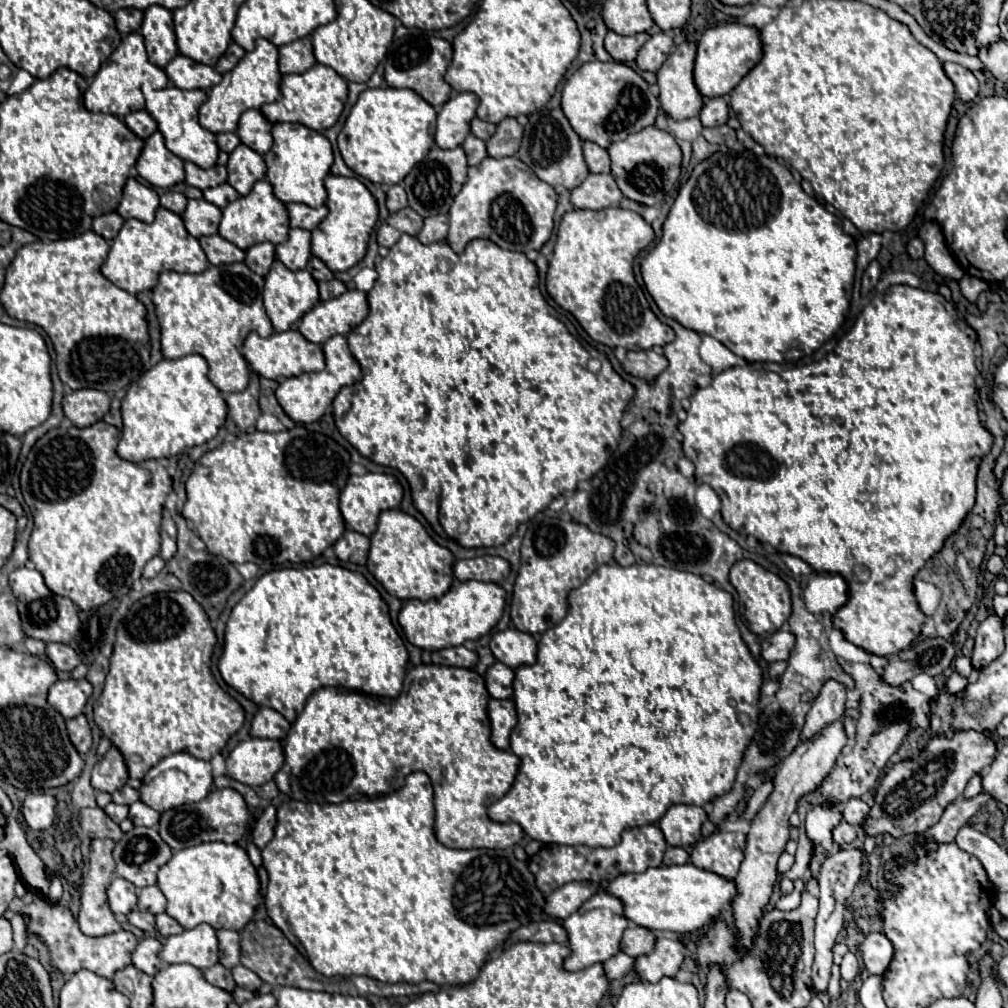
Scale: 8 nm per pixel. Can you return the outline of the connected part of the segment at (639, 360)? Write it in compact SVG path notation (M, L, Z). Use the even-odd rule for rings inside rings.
M653 349L645 351L629 351L625 361L621 363L629 375L641 379L655 379L668 366L668 361L663 354L656 353Z

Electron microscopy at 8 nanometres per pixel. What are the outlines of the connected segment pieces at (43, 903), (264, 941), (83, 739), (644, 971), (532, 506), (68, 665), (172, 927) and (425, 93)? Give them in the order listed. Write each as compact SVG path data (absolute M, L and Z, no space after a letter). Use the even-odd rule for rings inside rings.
M27 889L25 897L15 897L11 901L9 909L25 919L27 935L35 935L45 943L45 947L49 949L51 965L57 971L61 971L65 977L71 977L73 973L87 969L105 979L111 979L115 971L119 971L131 963L131 953L135 951L135 947L139 943L133 933L123 931L123 929L117 933L105 935L105 937L83 935L79 931L79 923L77 923L75 915L71 913L69 907L65 907L61 903L53 903L49 897L33 891L33 889Z
M249 923L241 933L241 965L257 973L265 983L269 985L291 985L299 989L311 989L311 991L329 991L329 993L341 993L341 995L377 995L377 997L399 997L399 995L411 995L411 985L399 983L381 983L371 977L323 977L313 971L309 961L289 943L289 939L275 927L263 923Z
M79 715L75 719L67 721L67 735L73 743L73 747L77 747L79 755L85 755L91 747L91 729L87 725L85 715Z
M659 939L655 951L635 959L635 971L643 981L657 983L661 977L673 977L683 963L683 943L677 939Z
M401 235L399 241L389 249L387 257L383 257L381 261L375 263L375 271L379 273L379 277L377 277L373 289L367 293L369 315L365 317L365 321L363 321L361 325L357 325L357 327L347 335L349 351L351 351L353 357L357 359L357 363L359 363L359 367L361 367L361 371L363 371L363 379L361 379L359 383L355 383L355 385L343 387L343 389L337 393L337 397L335 397L335 401L333 401L333 419L335 419L335 425L337 425L339 433L341 433L341 435L343 435L343 437L345 437L345 439L363 455L363 457L367 457L367 459L371 459L371 461L375 461L375 463L379 463L379 465L397 469L397 471L403 473L403 477L407 479L407 483L409 483L409 487L411 487L413 505L415 505L417 511L429 521L429 525L433 527L433 531L435 531L437 535L447 537L447 539L453 539L455 543L459 543L461 547L467 547L467 549L471 549L471 547L497 547L497 545L503 545L503 543L507 543L507 539L511 537L511 533L517 529L519 523L529 521L531 517L535 517L535 515L537 515L541 509L545 509L557 495L561 495L561 493L565 493L565 491L575 491L577 483L589 481L589 479L607 463L607 459L611 457L611 453L617 449L617 443L619 443L619 437L621 437L621 425L619 425L619 421L621 421L621 417L623 417L625 407L629 405L629 401L631 401L633 395L635 395L635 387L633 387L631 383L623 381L623 379L613 371L611 363L607 361L607 357L605 357L603 353L599 353L599 351L595 351L595 349L585 349L585 347L567 331L567 327L557 319L555 311L547 305L547 301L543 299L543 295L541 295L541 291L539 291L539 287L537 287L537 281L539 281L539 279L537 279L537 267L535 267L535 263L529 261L523 253L515 253L515 251L501 249L501 247L497 247L495 243L491 243L489 239L475 239L475 241L471 241L471 243L465 247L465 255L457 255L457 253L451 251L451 247L449 247L445 241L423 245L423 243L417 241L417 237ZM593 357L601 361L601 369L599 369L597 373L591 373L589 367L587 367L589 359L593 359Z
M49 643L45 653L57 671L73 671L81 663L77 653L69 645L63 645L63 643Z
M159 913L155 919L157 919L157 921L155 921L157 931L159 931L161 935L165 935L165 937L169 937L169 935L177 935L177 933L183 931L183 927L181 927L173 917L169 917L167 913Z
M397 27L395 37L397 39L393 39L385 57L385 75L383 75L385 83L389 87L411 89L417 95L421 95L429 105L439 109L453 95L453 89L443 81L445 69L449 67L453 57L451 43L441 37L431 37L417 29L405 29L405 27Z

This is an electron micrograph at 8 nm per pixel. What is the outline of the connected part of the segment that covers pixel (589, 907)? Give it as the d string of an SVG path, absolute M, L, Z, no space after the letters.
M597 893L589 901L585 901L573 915L561 921L567 931L567 947L571 953L563 961L563 969L581 971L589 965L603 963L619 953L619 941L623 931L629 927L629 921L623 915L623 905L609 893Z

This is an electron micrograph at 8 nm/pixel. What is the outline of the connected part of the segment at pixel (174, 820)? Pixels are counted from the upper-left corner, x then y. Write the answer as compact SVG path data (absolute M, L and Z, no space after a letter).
M217 789L209 793L203 801L183 805L181 809L169 809L161 813L159 819L159 835L165 839L165 843L173 849L185 849L193 847L205 841L223 841L223 843L239 843L247 831L247 805L243 797L235 789Z

